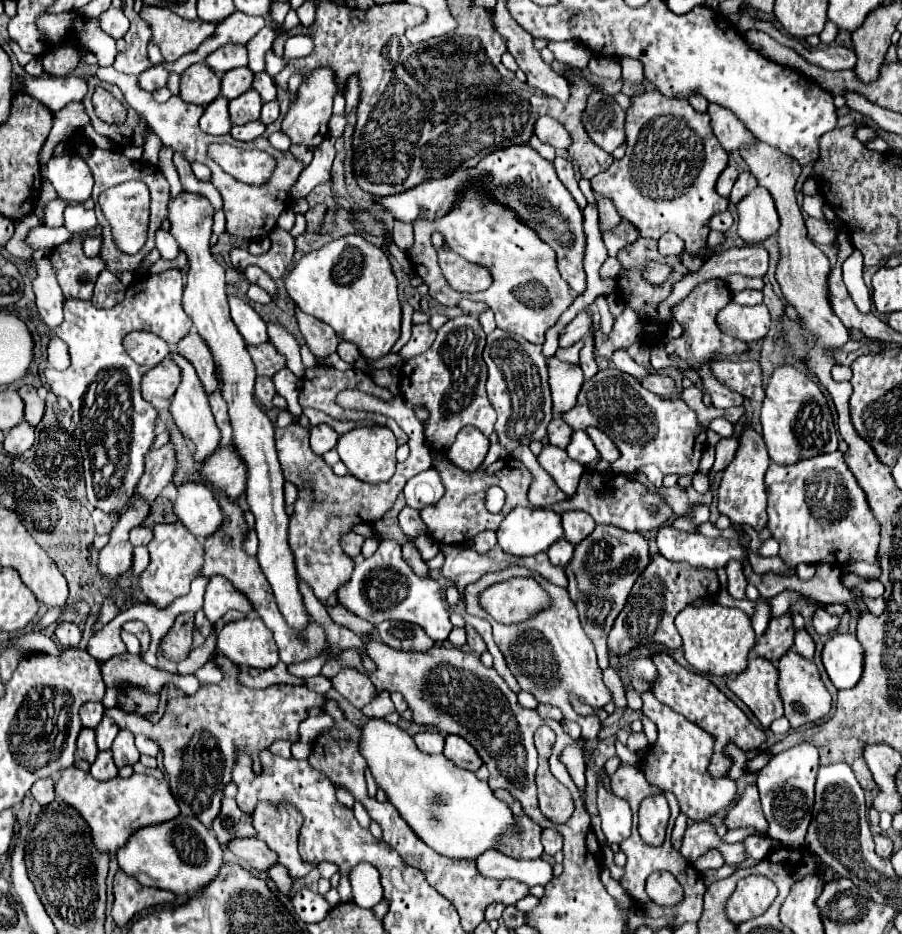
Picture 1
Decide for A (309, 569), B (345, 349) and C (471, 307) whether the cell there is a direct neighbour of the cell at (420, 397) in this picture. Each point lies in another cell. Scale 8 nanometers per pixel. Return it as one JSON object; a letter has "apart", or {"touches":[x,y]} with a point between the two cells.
{"A":{"touches":[424,438]},"B":"apart","C":{"touches":[471,314]}}

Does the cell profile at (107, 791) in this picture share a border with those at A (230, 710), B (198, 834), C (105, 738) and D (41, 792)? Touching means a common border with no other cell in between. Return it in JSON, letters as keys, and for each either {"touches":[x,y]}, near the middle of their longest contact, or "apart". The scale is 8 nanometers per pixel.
{"A":{"touches":[173,796]},"B":{"touches":[144,826]},"C":"apart","D":{"touches":[54,788]}}

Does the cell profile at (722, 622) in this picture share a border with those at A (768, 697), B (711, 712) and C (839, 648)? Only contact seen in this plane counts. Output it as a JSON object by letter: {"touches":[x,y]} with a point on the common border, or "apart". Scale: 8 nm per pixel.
{"A":{"touches":[744,668]},"B":{"touches":[700,672]},"C":"apart"}

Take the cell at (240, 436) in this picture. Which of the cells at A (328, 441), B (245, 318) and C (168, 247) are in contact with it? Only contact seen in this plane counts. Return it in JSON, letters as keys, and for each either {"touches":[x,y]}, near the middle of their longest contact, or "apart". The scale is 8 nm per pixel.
{"A":"apart","B":{"touches":[234,322]},"C":{"touches":[175,240]}}

